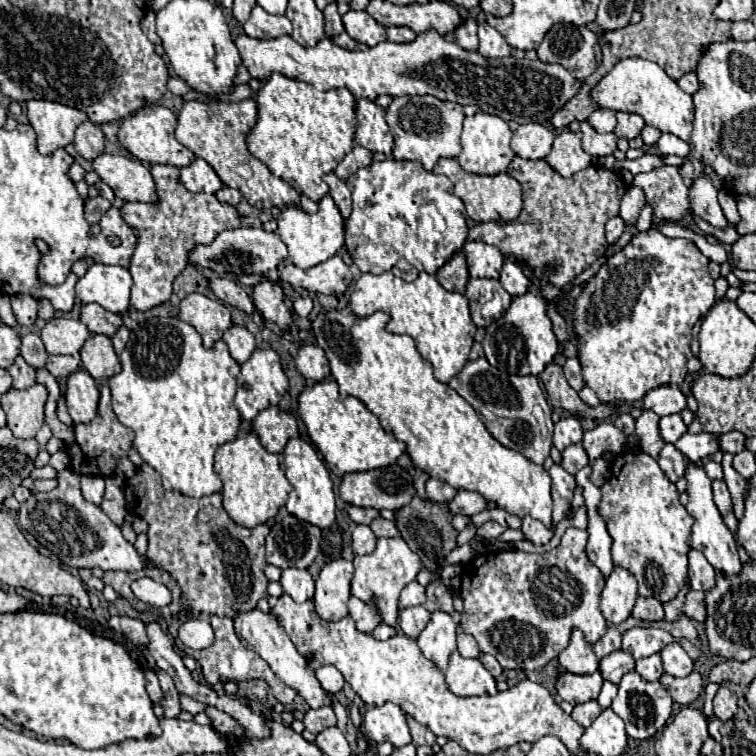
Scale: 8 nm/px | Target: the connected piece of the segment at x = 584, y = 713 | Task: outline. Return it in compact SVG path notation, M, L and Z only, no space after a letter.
M590 700L590 702L584 702L584 704L576 704L570 716L572 716L578 724L582 724L584 728L588 728L588 726L600 716L600 712L602 712L600 704L598 704L596 700Z

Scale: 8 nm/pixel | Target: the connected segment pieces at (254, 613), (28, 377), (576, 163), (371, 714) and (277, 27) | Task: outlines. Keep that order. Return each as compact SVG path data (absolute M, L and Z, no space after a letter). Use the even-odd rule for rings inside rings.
M254 608L248 612L236 612L234 630L236 630L236 636L240 638L240 642L246 648L252 648L254 652L258 652L286 686L298 690L298 694L308 702L310 708L320 708L320 706L330 704L326 692L322 690L322 686L314 678L314 670L308 666L306 658L302 654L298 654L296 646L292 644L292 640L288 638L288 634L284 632L284 628L280 626L278 618L272 612L262 612L260 608Z
M22 356L16 358L16 362L8 368L8 372L14 378L14 388L18 388L18 390L24 390L24 388L30 388L32 384L36 384L36 370Z
M564 130L554 138L554 146L546 156L546 162L562 176L572 176L584 168L588 168L594 158L586 154L580 146L580 132Z
M392 702L368 708L364 714L362 732L378 744L390 742L394 746L406 746L412 740L406 724L406 714Z
M254 6L250 18L244 24L244 32L252 38L278 38L292 32L292 24L286 16L268 14L264 8Z

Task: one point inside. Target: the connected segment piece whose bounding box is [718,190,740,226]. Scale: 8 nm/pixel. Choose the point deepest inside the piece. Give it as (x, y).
(726, 200)

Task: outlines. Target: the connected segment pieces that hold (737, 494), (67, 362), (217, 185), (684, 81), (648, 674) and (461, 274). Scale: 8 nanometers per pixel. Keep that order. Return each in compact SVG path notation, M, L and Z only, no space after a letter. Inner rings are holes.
M724 453L721 465L724 473L723 480L726 482L731 495L735 517L739 521L743 517L744 513L745 507L743 493L747 485L747 481L732 467L733 457L734 455L730 453Z
M48 356L46 368L50 370L50 374L54 374L56 378L64 378L68 374L72 374L78 368L78 360L74 356Z
M196 158L190 166L180 168L180 182L190 192L206 192L206 194L216 194L224 186L218 174L212 170L212 166L202 158Z
M694 72L690 74L684 74L680 80L678 80L678 86L686 92L686 94L694 94L698 90L698 78Z
M652 654L652 656L636 660L636 672L640 672L640 676L644 676L644 680L658 680L664 674L662 656Z
M454 252L452 258L436 272L438 282L452 292L464 292L468 282L468 266L462 252Z

